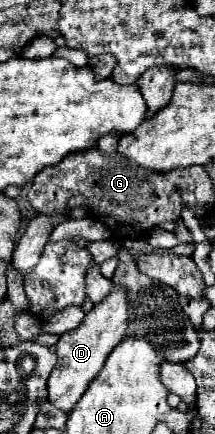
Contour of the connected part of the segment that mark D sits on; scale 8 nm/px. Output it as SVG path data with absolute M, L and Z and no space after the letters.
M113 285L111 293L99 301L83 319L83 323L69 331L63 333L59 343L57 343L57 367L53 369L51 377L49 377L49 403L55 405L57 409L63 411L71 411L75 407L75 403L83 397L83 393L87 391L89 383L95 379L95 375L101 371L107 355L121 343L121 339L125 337L125 329L127 329L127 289L121 285Z

